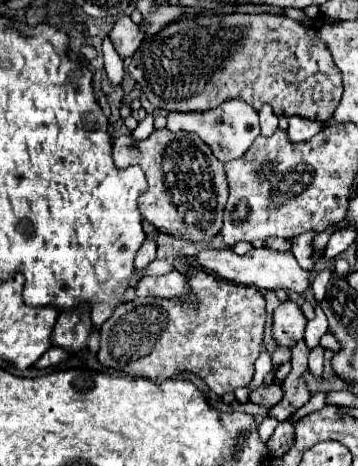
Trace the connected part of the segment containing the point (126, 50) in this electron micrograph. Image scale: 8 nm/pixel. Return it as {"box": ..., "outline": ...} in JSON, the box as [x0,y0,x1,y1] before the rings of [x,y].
{"box":[110,16,144,60],"outline":[[[120,16],[110,32],[110,42],[114,44],[114,50],[122,60],[130,58],[138,50],[142,40],[144,40],[144,32],[140,32],[138,24],[134,24],[130,16]]]}

